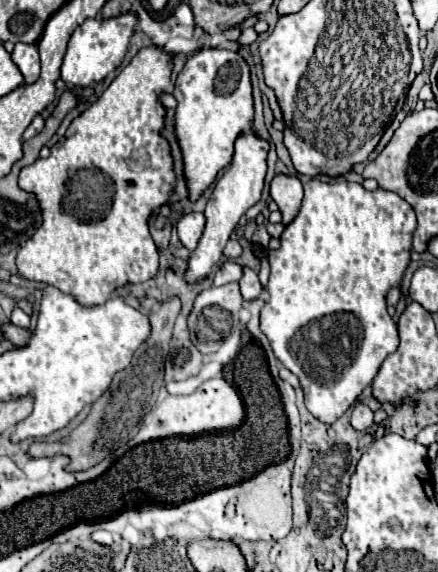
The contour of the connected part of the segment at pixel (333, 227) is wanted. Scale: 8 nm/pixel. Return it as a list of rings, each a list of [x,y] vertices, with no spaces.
[[[312,179],[310,183],[304,185],[304,199],[302,199],[300,213],[296,215],[296,219],[290,225],[286,225],[286,229],[284,229],[284,233],[280,237],[280,243],[282,243],[280,249],[268,253],[272,273],[270,273],[266,289],[270,293],[270,299],[268,299],[266,307],[260,313],[260,329],[270,339],[274,355],[284,363],[284,367],[288,367],[300,379],[306,409],[320,423],[334,423],[336,419],[340,419],[340,415],[344,415],[354,405],[358,395],[372,383],[372,379],[378,373],[378,367],[386,359],[386,355],[394,353],[396,347],[398,347],[396,323],[392,321],[392,317],[386,311],[384,295],[388,293],[390,287],[398,287],[402,277],[404,277],[404,271],[406,271],[406,267],[410,263],[410,245],[412,245],[414,229],[416,229],[416,215],[414,215],[412,207],[392,191],[386,191],[386,189],[366,191],[360,183],[348,183],[348,181],[326,183],[326,181],[320,181],[320,179]]]

